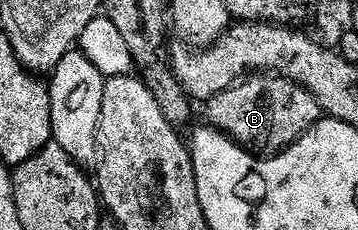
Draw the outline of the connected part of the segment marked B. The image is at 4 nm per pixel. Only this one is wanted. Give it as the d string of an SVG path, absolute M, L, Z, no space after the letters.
M258 72L241 79L205 103L204 110L209 125L259 156L285 150L312 130L323 117L318 102L305 88L273 72Z

